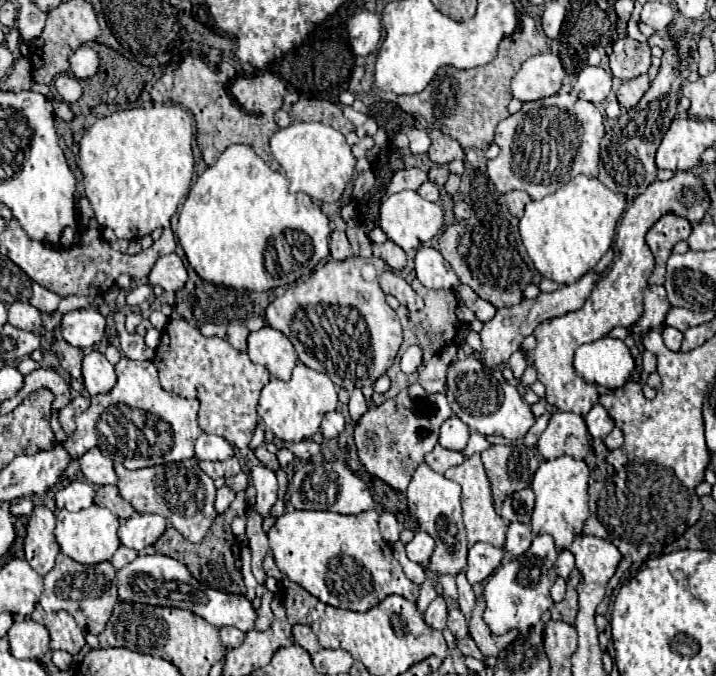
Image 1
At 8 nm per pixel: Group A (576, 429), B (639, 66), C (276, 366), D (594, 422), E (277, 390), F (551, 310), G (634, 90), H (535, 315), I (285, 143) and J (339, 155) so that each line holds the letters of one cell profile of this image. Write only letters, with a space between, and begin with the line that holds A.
A
B
C
D
E
F H
G
I J

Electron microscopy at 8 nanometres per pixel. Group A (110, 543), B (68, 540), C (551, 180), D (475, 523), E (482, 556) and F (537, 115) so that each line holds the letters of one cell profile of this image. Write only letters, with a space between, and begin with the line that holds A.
A B
C F
D
E

